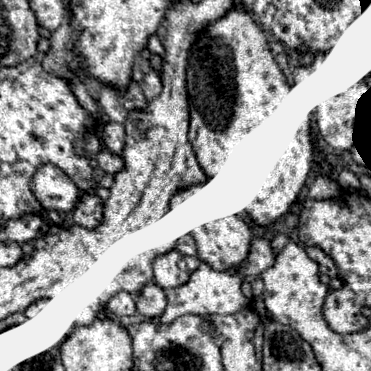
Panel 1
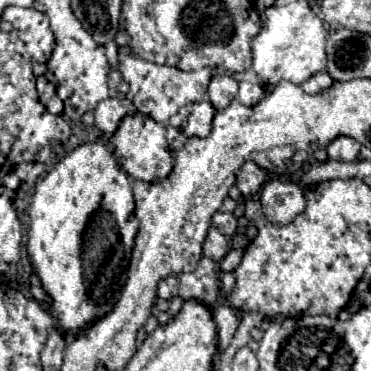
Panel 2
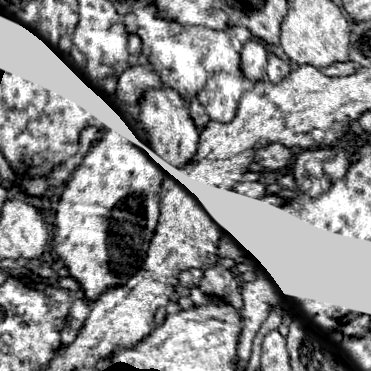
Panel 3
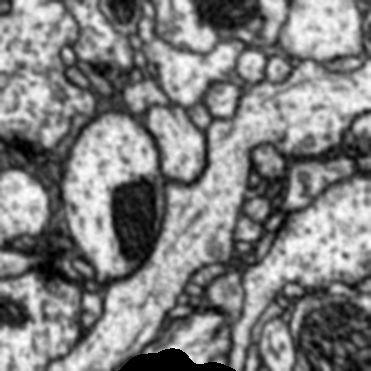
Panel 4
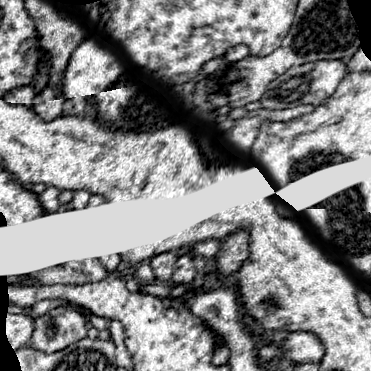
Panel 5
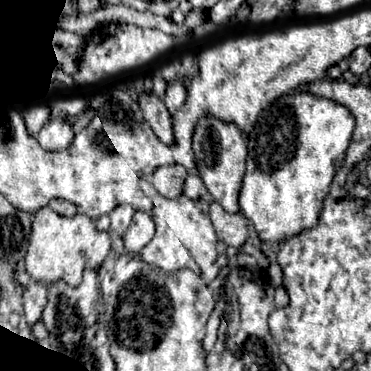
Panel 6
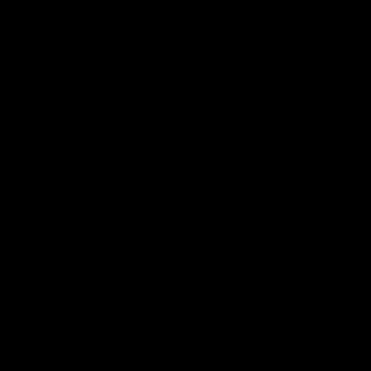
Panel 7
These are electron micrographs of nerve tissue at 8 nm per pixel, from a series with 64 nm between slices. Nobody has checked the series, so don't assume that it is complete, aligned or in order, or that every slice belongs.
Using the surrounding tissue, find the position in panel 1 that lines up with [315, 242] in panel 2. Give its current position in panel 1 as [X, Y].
[6, 151]

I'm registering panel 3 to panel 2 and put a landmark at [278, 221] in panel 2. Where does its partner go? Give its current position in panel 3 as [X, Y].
[314, 189]

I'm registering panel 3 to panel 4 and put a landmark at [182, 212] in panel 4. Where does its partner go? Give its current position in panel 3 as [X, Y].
[173, 217]

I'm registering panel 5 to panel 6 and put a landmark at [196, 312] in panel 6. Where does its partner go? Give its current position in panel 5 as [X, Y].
[286, 135]

